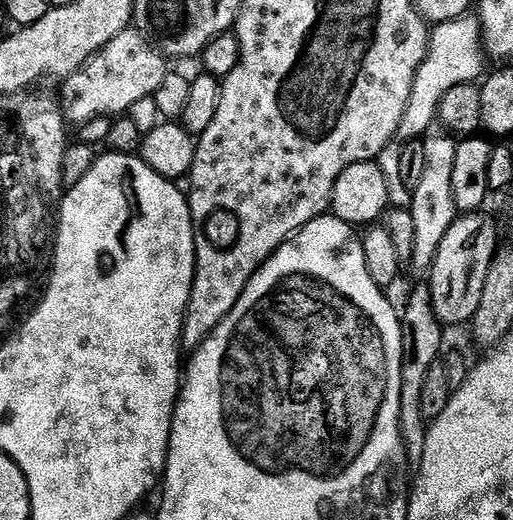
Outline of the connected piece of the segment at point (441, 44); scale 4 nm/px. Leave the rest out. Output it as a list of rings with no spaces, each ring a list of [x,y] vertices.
[[[471,16],[460,17],[458,20],[450,20],[447,23],[436,25],[429,34],[427,56],[417,67],[409,104],[404,112],[404,118],[397,130],[396,141],[391,141],[382,157],[398,159],[401,154],[401,146],[397,143],[407,144],[426,135],[432,122],[436,121],[440,99],[457,85],[474,83],[483,75],[484,53],[482,52],[482,38],[479,22]]]

